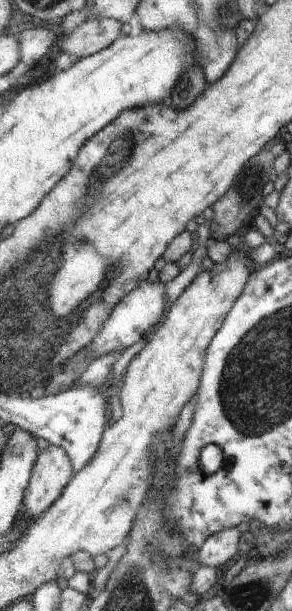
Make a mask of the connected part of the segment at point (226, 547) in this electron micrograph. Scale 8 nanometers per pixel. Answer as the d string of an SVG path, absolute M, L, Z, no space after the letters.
M237 527L212 535L198 552L199 564L217 567L237 558L241 554L242 535Z

